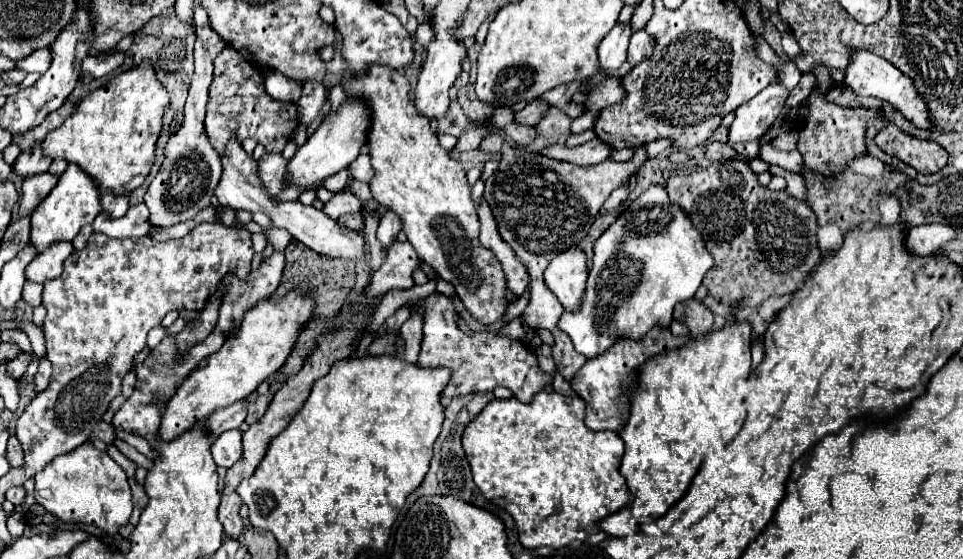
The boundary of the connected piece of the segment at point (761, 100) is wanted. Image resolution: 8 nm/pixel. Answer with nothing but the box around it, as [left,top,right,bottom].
[729,83,789,145]

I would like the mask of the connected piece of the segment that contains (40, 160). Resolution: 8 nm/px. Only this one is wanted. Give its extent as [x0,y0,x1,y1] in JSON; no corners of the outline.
[13,145,51,177]

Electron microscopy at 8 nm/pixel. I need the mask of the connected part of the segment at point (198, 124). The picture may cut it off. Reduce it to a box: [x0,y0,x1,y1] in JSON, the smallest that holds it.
[145,25,225,227]

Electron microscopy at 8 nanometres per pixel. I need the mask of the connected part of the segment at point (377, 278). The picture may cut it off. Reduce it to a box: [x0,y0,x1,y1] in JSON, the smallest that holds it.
[365,243,419,297]

